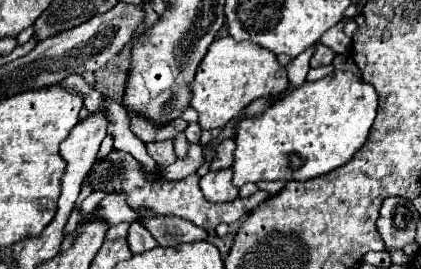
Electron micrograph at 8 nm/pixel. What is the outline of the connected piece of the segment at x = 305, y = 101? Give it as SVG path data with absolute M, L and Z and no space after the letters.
M336 72L336 74L326 76L326 78L322 78L322 80L316 80L316 82L304 82L304 84L302 84L300 88L296 88L294 92L290 92L288 96L284 96L284 98L278 100L276 104L268 106L266 112L260 112L260 114L256 114L256 116L252 116L252 118L240 120L238 130L236 130L236 136L234 136L234 142L236 142L234 164L232 164L232 168L234 168L234 184L236 184L238 188L242 188L242 186L248 184L248 182L260 182L260 180L286 180L286 182L288 182L288 180L310 180L310 178L328 174L330 170L334 170L334 168L338 168L338 166L344 166L344 164L362 148L362 144L364 144L366 138L368 138L368 132L370 132L370 128L372 128L372 122L374 122L376 114L378 114L378 94L376 94L374 86L368 84L368 82L362 82L362 80L356 78L352 72Z

